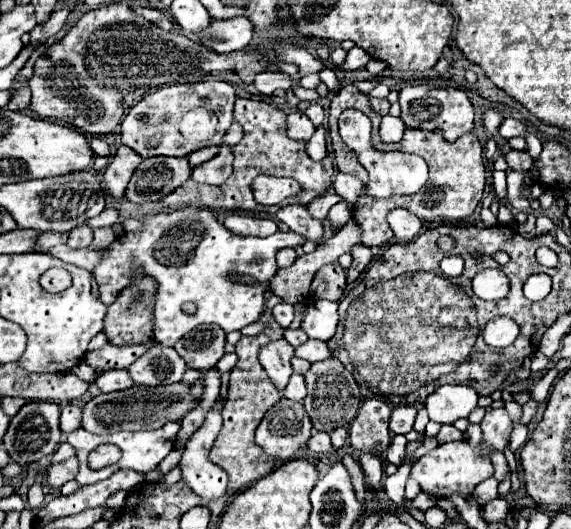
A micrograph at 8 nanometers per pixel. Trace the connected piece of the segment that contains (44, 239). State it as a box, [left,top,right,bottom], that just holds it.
[36,231,68,249]

